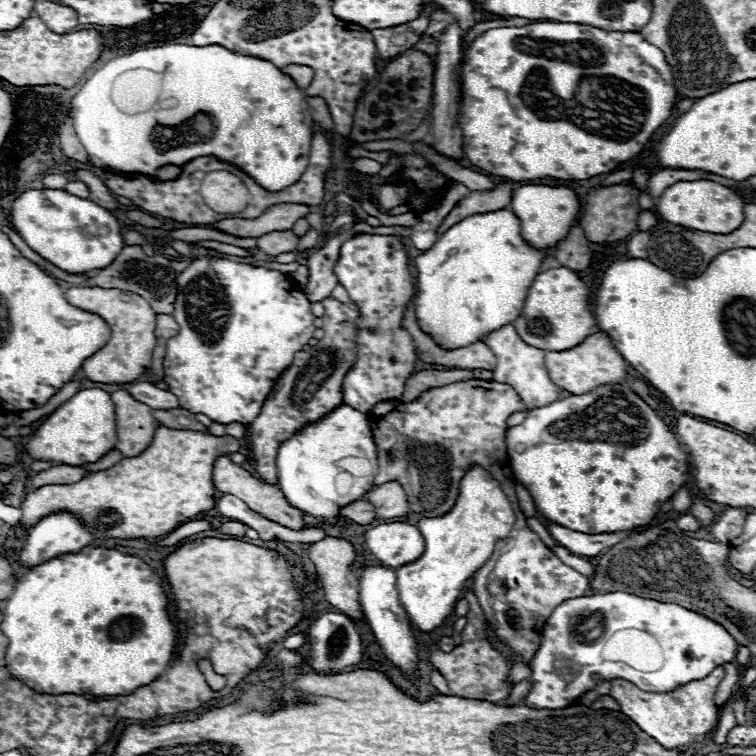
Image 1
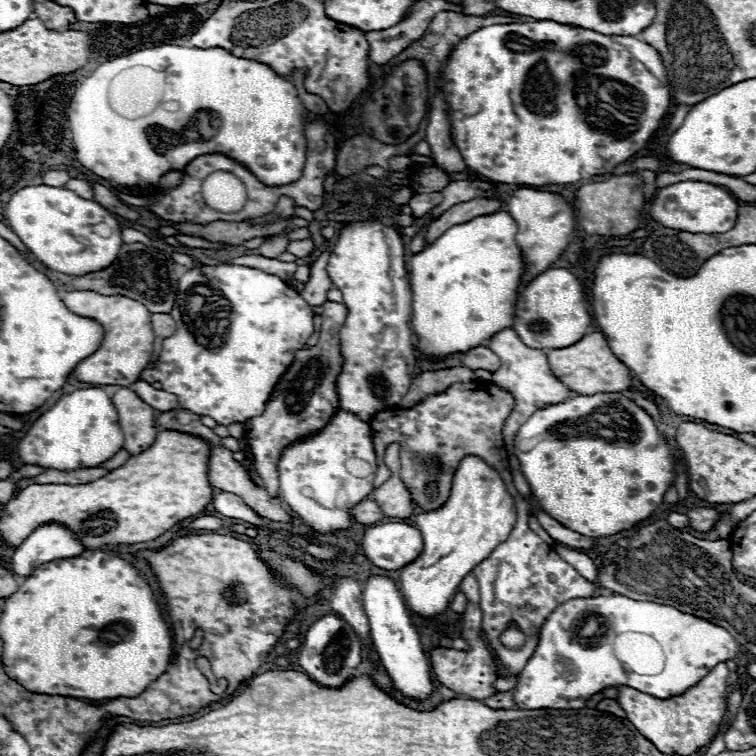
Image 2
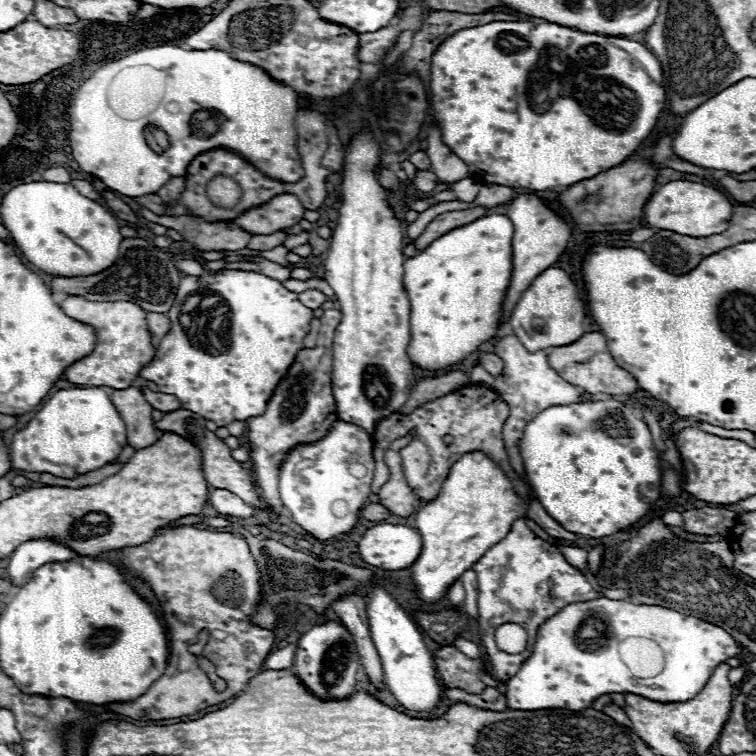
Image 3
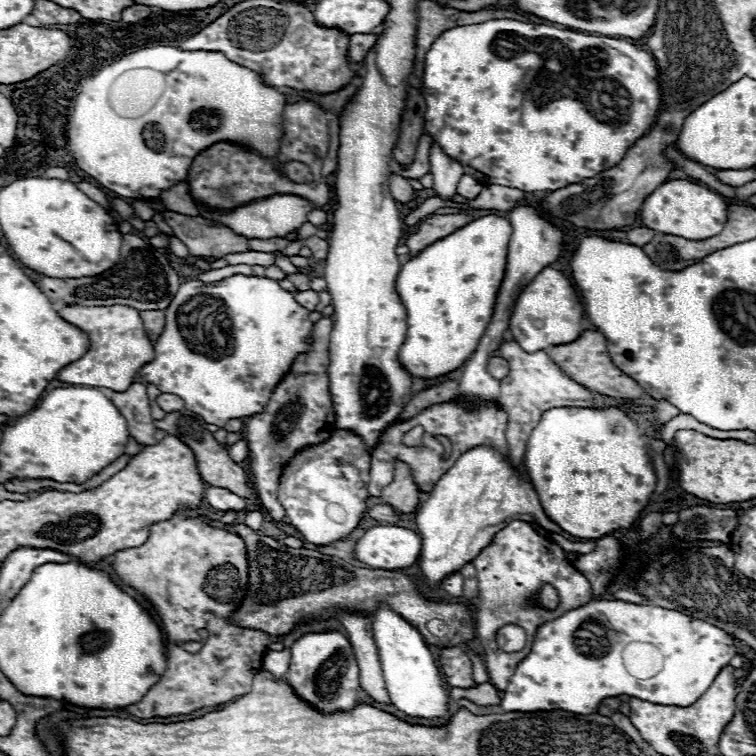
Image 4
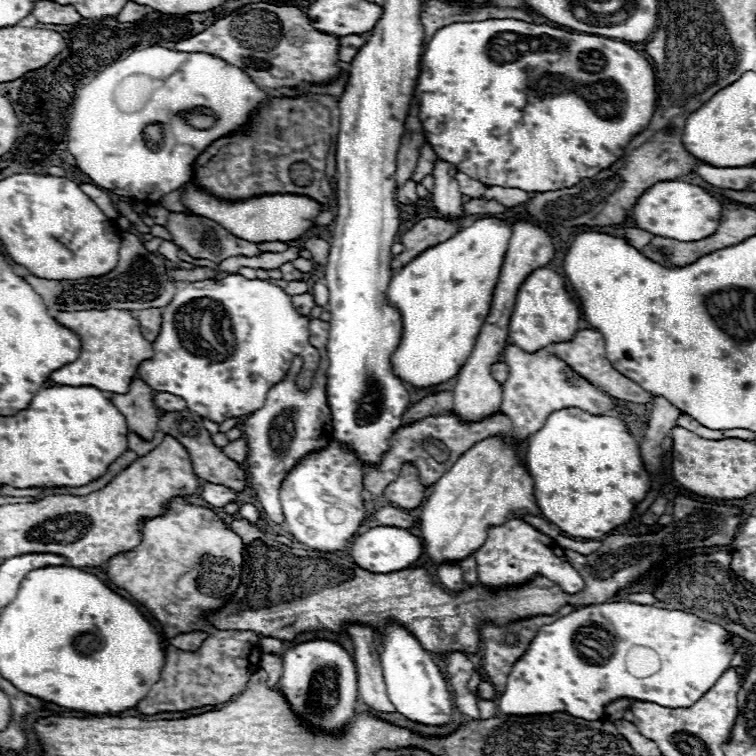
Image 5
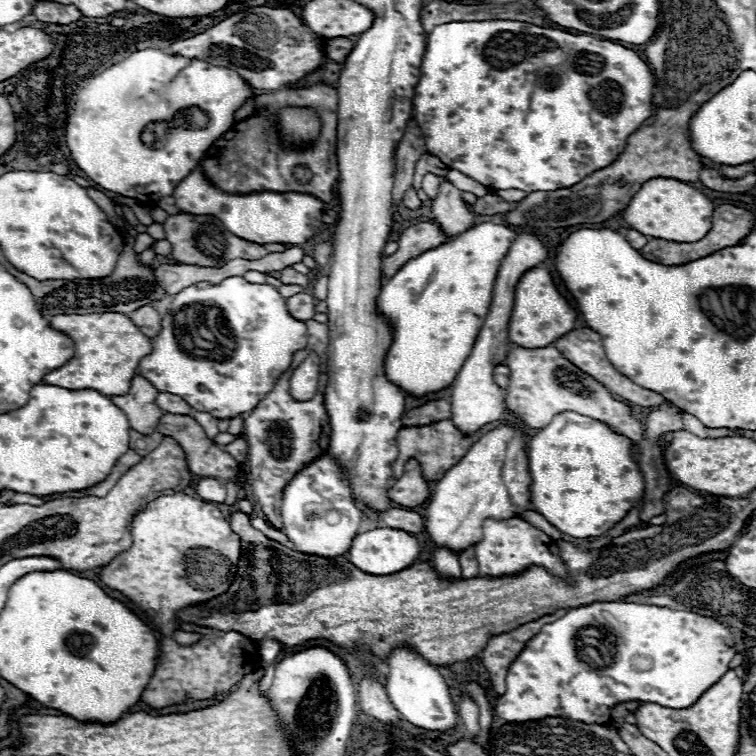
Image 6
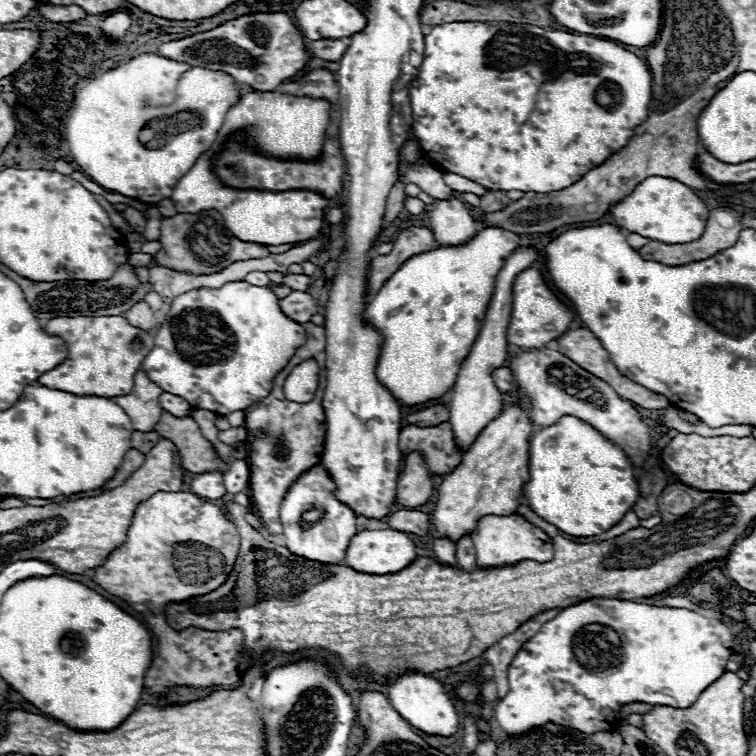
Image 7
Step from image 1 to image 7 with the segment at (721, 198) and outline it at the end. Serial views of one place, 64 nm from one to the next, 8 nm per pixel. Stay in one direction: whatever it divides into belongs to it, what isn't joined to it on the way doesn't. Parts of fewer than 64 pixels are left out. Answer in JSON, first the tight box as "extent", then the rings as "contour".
{"extent":[610,176,708,244],"contour":[[[664,176],[646,178],[634,188],[630,196],[610,208],[610,214],[620,228],[650,240],[664,240],[664,244],[684,244],[688,240],[698,240],[704,234],[708,212],[708,206],[696,196],[692,188]]]}

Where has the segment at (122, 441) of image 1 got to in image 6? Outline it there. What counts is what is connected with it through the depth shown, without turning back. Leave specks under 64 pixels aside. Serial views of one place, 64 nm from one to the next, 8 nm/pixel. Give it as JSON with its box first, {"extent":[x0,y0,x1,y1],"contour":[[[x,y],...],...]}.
{"extent":[110,376,164,434],"contour":[[[134,376],[130,392],[126,396],[110,396],[110,400],[128,416],[130,428],[134,428],[140,434],[152,434],[156,432],[158,420],[164,414],[156,406],[158,390],[144,380],[142,376]]]}

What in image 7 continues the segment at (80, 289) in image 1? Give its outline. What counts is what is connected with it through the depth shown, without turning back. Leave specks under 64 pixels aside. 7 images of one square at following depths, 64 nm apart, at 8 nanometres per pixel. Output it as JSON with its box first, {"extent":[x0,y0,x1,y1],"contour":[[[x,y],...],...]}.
{"extent":[38,316,152,396],"contour":[[[60,316],[46,322],[44,330],[56,334],[68,344],[68,358],[64,364],[52,368],[38,378],[38,384],[64,390],[70,394],[96,394],[96,396],[126,396],[134,386],[134,374],[140,362],[152,350],[152,334],[130,326],[122,316]]]}

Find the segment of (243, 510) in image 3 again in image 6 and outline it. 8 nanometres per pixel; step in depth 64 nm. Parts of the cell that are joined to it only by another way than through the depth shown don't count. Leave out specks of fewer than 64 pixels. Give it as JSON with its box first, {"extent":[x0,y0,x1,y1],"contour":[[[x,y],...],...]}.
{"extent":[196,478,226,504],"contour":[[[200,478],[196,482],[196,494],[206,500],[206,502],[214,502],[214,504],[222,504],[226,500],[226,488],[220,480],[216,478]]]}

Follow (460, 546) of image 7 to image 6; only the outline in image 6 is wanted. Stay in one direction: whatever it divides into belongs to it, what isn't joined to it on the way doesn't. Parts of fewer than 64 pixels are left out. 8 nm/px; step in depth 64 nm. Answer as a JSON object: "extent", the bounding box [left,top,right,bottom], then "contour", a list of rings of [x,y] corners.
{"extent":[460,548,478,578],"contour":[[[468,548],[464,550],[460,556],[460,566],[462,566],[462,576],[464,578],[474,578],[478,574],[478,562],[476,562],[476,556],[474,556],[474,548]]]}

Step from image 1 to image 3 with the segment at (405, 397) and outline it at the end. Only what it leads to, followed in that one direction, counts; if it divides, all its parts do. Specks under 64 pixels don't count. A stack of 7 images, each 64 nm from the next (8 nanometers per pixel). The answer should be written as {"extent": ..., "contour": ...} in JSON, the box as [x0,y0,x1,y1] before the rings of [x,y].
{"extent":[402,370,468,414],"contour":[[[450,370],[446,372],[444,376],[430,376],[430,378],[422,378],[418,380],[418,384],[412,388],[408,400],[404,402],[404,408],[402,412],[404,414],[410,414],[414,408],[434,400],[434,398],[440,398],[440,396],[446,396],[448,392],[456,390],[458,386],[464,386],[468,382],[468,374],[462,372],[462,370]]]}

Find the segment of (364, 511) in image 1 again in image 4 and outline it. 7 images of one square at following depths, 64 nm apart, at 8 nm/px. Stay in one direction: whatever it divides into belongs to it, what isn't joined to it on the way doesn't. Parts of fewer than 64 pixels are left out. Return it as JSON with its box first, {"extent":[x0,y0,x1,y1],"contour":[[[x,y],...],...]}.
{"extent":[368,504,398,522],"contour":[[[374,504],[368,508],[368,516],[372,520],[380,520],[380,522],[396,522],[398,520],[398,512],[386,504]]]}

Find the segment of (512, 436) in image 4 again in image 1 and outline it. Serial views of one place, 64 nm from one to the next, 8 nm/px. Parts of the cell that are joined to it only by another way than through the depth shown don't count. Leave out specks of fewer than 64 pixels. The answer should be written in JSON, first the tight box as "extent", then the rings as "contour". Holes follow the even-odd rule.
{"extent":[484,324,560,518],"contour":[[[506,324],[506,326],[486,334],[484,342],[488,344],[488,348],[492,348],[492,352],[496,356],[496,368],[492,370],[494,380],[510,384],[518,392],[522,402],[526,404],[526,412],[516,412],[516,414],[512,414],[508,418],[508,428],[512,428],[516,424],[522,424],[526,414],[532,408],[540,408],[540,406],[550,404],[552,400],[560,398],[560,388],[548,378],[548,372],[546,372],[546,366],[544,366],[544,350],[538,350],[538,348],[532,348],[530,344],[526,344],[518,336],[518,332],[516,332],[516,328],[512,324]],[[516,483],[516,494],[520,508],[523,511],[524,515],[527,518],[537,516],[537,511],[532,497],[530,496],[528,490],[526,490],[526,488],[520,483]]]}

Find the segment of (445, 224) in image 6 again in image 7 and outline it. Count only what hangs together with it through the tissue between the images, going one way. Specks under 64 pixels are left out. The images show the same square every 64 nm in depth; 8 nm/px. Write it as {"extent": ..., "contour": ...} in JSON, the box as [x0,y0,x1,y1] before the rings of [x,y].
{"extent":[430,196,482,246],"contour":[[[452,196],[450,200],[436,200],[434,202],[434,206],[430,210],[430,228],[434,232],[438,246],[452,246],[452,244],[462,244],[462,242],[470,240],[482,226],[474,220],[474,216],[466,208],[466,204],[460,202],[456,196]]]}

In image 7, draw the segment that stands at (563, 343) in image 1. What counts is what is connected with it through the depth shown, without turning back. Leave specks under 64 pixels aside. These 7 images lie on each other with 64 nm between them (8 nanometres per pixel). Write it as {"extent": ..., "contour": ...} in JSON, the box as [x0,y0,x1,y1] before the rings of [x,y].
{"extent":[508,268,575,348],"contour":[[[528,268],[516,276],[512,296],[514,298],[512,298],[512,318],[508,324],[508,342],[520,348],[544,348],[550,340],[562,336],[575,317],[574,312],[566,308],[548,288],[538,268]]]}

